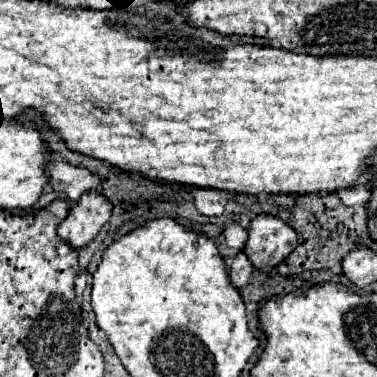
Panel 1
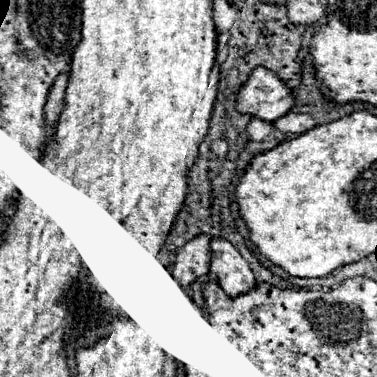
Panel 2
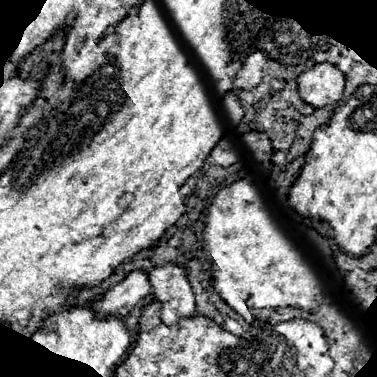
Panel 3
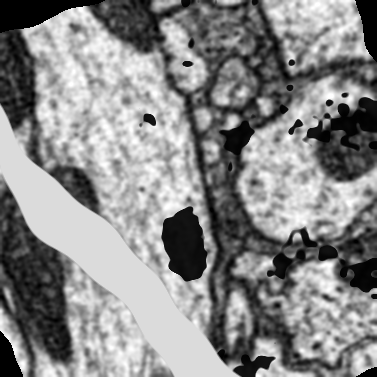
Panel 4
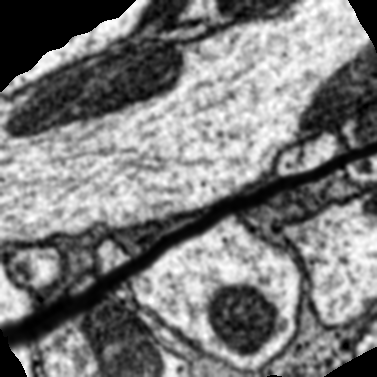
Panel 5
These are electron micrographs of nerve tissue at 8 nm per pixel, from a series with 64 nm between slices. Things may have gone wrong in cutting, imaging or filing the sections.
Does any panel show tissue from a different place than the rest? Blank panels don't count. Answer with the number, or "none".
none

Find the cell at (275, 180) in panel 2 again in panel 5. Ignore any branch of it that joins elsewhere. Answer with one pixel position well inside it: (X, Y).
(202, 272)

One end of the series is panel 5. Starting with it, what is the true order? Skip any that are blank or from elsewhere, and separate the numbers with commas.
5, 4, 3, 1, 2

